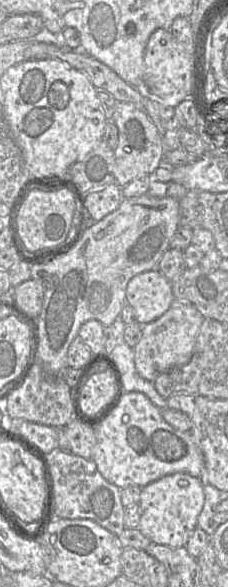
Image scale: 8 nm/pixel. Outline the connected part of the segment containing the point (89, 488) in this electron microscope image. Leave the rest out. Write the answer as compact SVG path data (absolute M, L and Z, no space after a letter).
M57 450L47 456L50 478L50 516L65 519L89 519L114 535L125 529L124 506L118 487L109 483L98 471L92 459L85 459L70 451Z

